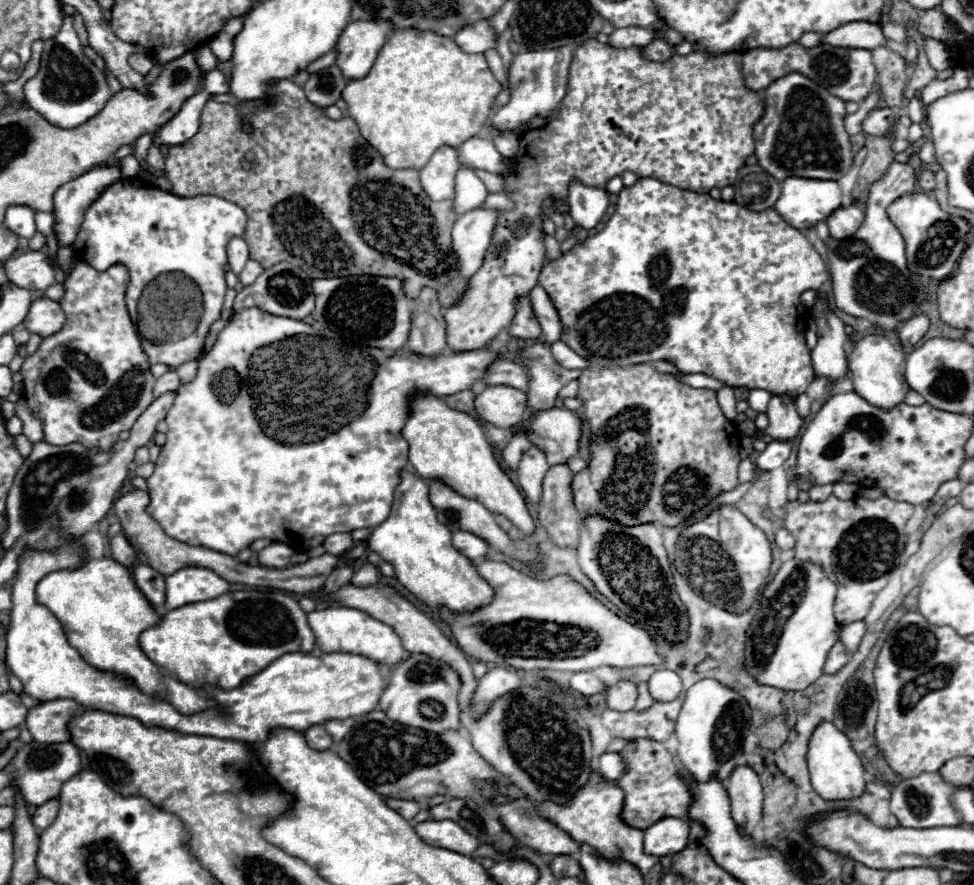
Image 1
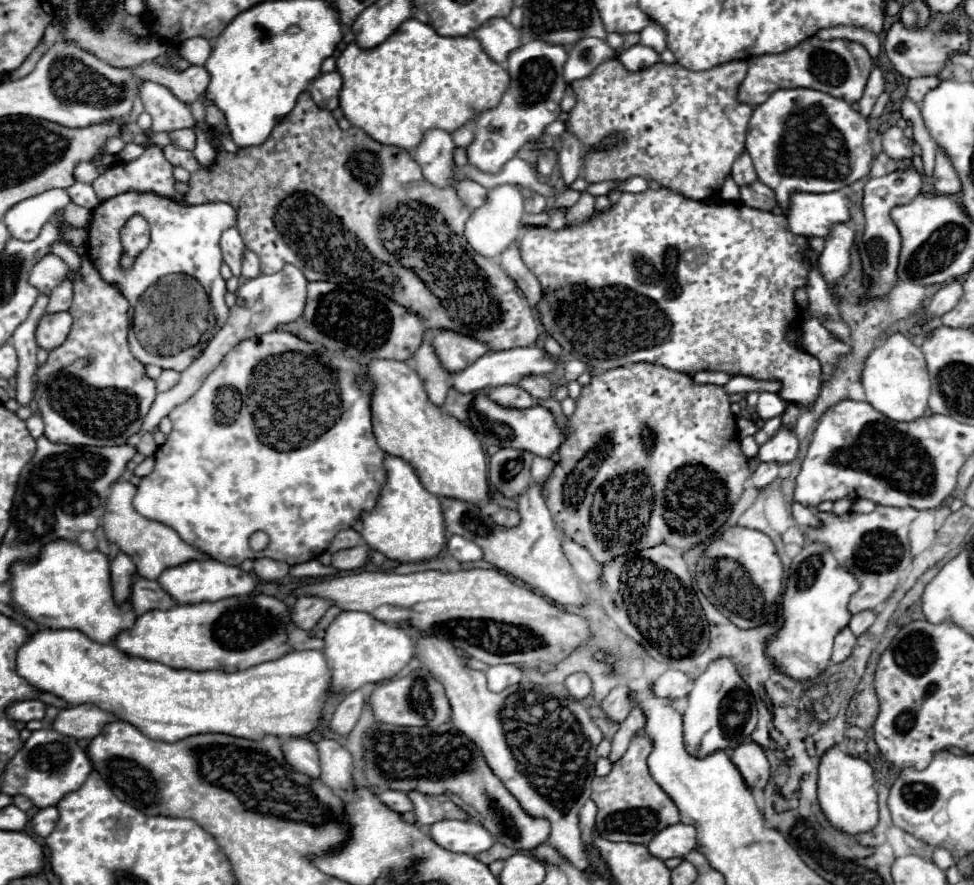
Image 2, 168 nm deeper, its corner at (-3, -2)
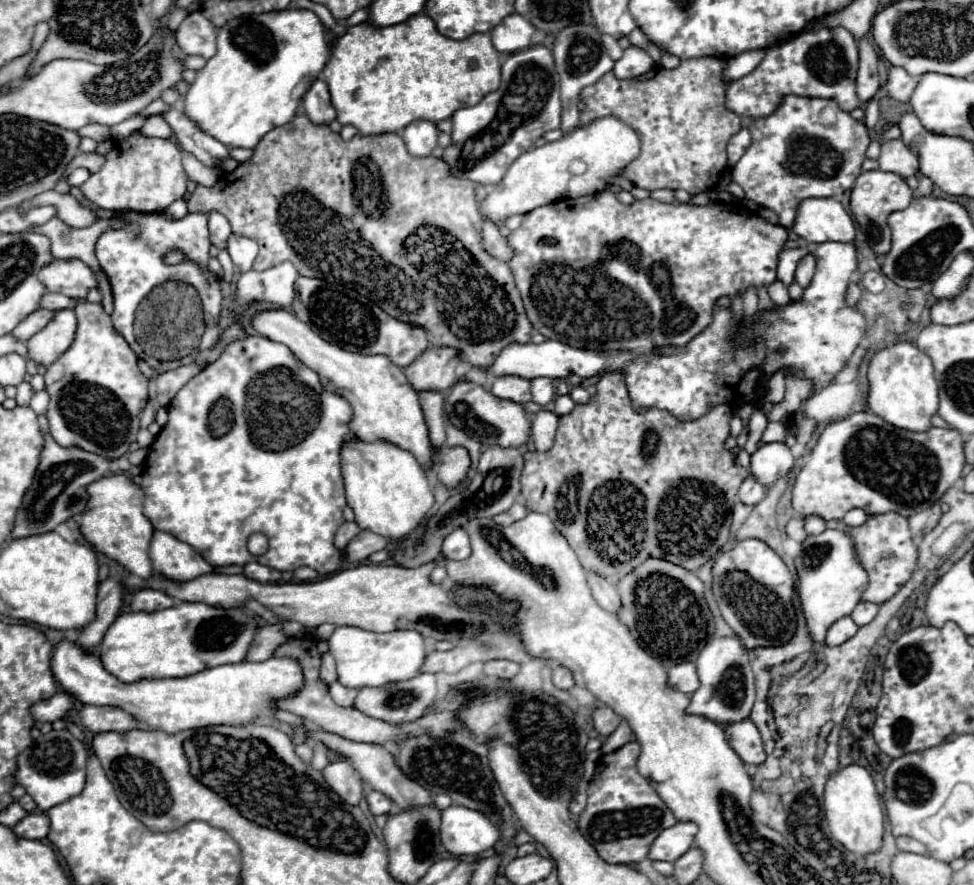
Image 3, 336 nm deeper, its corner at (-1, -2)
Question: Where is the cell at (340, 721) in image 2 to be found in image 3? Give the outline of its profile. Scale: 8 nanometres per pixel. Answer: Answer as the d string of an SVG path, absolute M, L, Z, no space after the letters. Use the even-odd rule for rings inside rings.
M333 682L329 686L329 694L339 706L353 706L353 698L357 696L357 690L355 688L347 688L347 686L339 684L339 682Z

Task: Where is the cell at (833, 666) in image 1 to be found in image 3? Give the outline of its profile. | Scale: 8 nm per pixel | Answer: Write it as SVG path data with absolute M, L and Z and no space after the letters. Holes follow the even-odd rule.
M843 616L831 624L831 628L827 630L825 642L829 646L839 646L841 642L847 642L855 632L857 632L857 624L851 620L851 616Z

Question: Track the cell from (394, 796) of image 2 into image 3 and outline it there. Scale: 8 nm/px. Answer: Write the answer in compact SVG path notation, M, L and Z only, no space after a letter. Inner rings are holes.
M367 790L365 798L367 798L371 814L375 814L375 816L377 814L389 814L393 810L393 802L385 794L381 794L377 790Z

